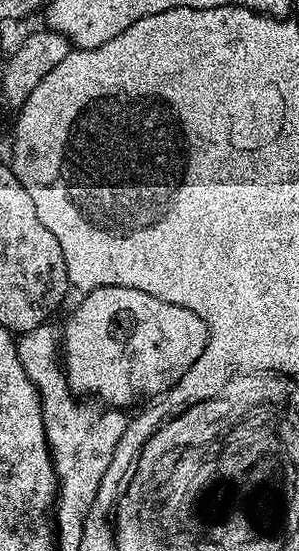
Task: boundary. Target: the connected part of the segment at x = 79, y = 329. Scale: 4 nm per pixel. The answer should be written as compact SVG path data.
M95 287L80 299L83 300L76 305L67 324L61 327L61 358L72 391L80 397L94 397L108 407L131 409L144 400L151 401L163 395L181 381L193 361L201 357L207 344L207 326L197 313L181 305L161 301L141 289Z

